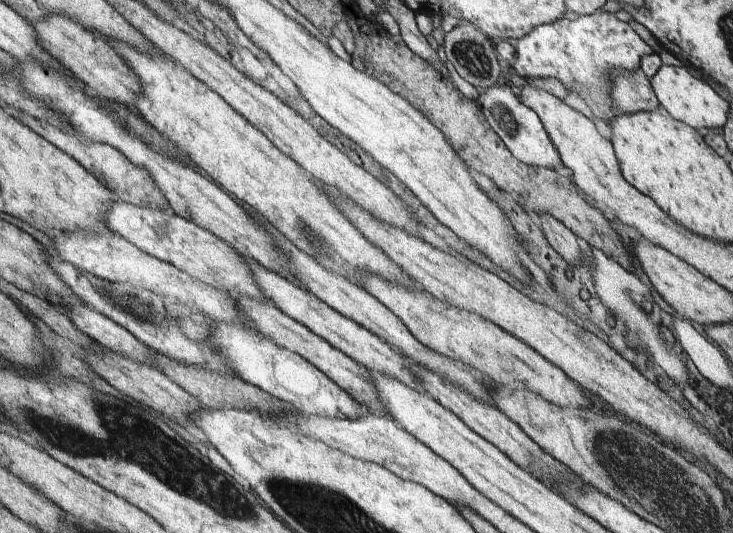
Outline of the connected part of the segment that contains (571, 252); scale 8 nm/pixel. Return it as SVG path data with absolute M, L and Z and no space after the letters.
M539 214L542 221L542 230L548 239L550 246L565 260L570 266L577 266L581 258L581 249L578 240L562 222L550 216L550 214Z

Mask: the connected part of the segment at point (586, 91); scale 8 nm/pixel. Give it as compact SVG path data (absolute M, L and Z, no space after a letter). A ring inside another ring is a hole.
M596 12L592 15L580 15L575 20L562 18L551 24L536 26L524 38L518 38L516 46L516 59L511 63L516 79L523 81L530 78L552 77L558 79L571 93L578 94L590 108L594 116L602 119L608 126L621 111L616 110L612 102L612 78L618 70L636 70L641 65L641 60L653 50L632 30L630 24L618 20L615 14Z

